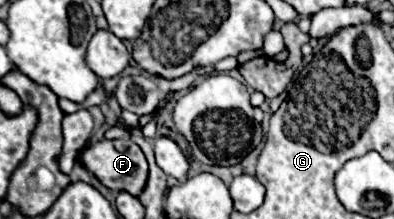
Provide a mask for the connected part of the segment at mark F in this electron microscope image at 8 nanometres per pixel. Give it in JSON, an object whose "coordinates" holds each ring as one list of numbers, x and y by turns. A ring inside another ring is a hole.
{"coordinates":[[101,140,79,152,79,160,99,178,99,182,111,190,125,190,133,196,139,196,147,184,147,158,143,150,133,140]]}

